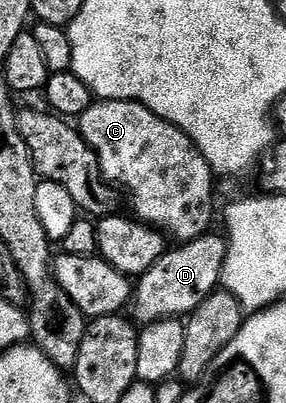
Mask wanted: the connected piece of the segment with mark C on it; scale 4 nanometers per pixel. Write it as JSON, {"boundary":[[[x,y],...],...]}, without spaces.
{"boundary":[[[100,99],[92,102],[89,109],[77,121],[77,130],[83,140],[97,153],[99,172],[108,183],[131,194],[131,207],[134,218],[148,223],[162,231],[164,236],[179,243],[199,239],[212,230],[211,218],[215,215],[215,182],[211,165],[193,145],[184,131],[177,129],[169,121],[157,117],[145,105],[133,99]]]}

